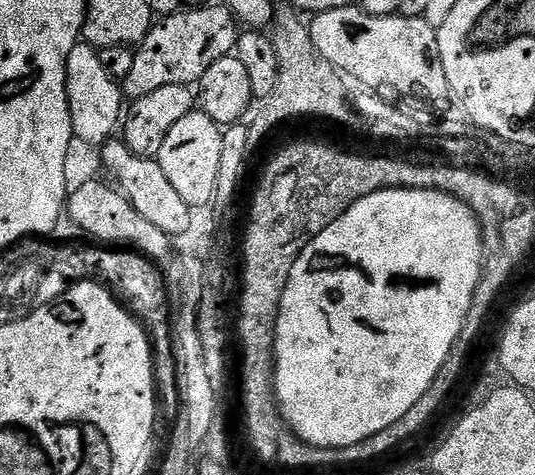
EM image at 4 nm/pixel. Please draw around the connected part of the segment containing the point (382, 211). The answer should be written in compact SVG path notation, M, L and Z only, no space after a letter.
M380 189L378 193L359 199L359 203L339 215L335 223L319 231L319 235L310 237L291 267L291 275L279 303L274 331L273 395L284 424L307 445L314 445L317 449L346 449L355 443L363 443L363 439L371 439L371 435L379 435L383 427L391 427L391 423L403 419L403 415L407 415L407 411L419 403L423 391L431 387L443 363L447 363L451 351L459 344L483 272L484 259L481 222L471 207L467 207L467 203L438 189Z

